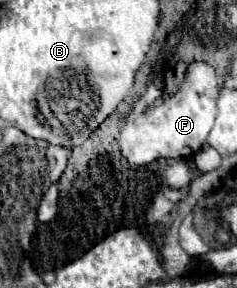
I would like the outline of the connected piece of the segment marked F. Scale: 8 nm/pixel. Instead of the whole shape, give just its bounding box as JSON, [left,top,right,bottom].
[119,61,219,167]

